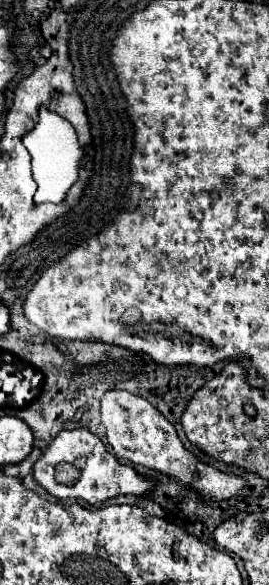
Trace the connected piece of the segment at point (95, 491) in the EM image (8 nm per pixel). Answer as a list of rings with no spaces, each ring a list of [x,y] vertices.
[[[87,429],[57,433],[33,465],[33,479],[57,499],[83,499],[91,505],[103,503],[117,495],[143,495],[153,487],[151,479],[143,479],[133,467],[121,465],[107,451],[105,443]]]

